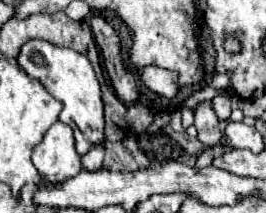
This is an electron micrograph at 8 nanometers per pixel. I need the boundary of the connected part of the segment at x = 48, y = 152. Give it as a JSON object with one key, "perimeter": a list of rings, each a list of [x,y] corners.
{"perimeter":[[[55,122],[47,130],[43,142],[39,146],[35,146],[35,150],[33,150],[33,164],[49,182],[63,182],[81,172],[81,156],[75,150],[75,138],[73,138],[73,130],[69,124]]]}

